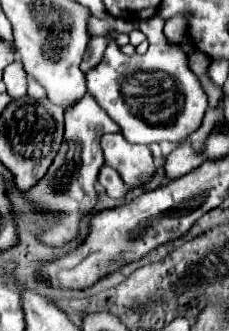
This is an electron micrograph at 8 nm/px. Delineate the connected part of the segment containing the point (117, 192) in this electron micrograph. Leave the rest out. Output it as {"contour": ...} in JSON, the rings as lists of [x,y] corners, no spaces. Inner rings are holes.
{"contour":[[[102,165],[100,175],[98,175],[98,181],[100,181],[100,185],[104,187],[104,191],[110,197],[124,197],[126,191],[128,191],[128,187],[124,185],[124,181],[116,173],[116,169],[112,169],[110,165]]]}

